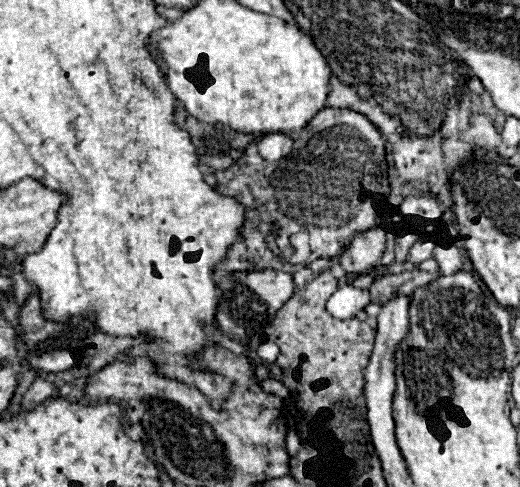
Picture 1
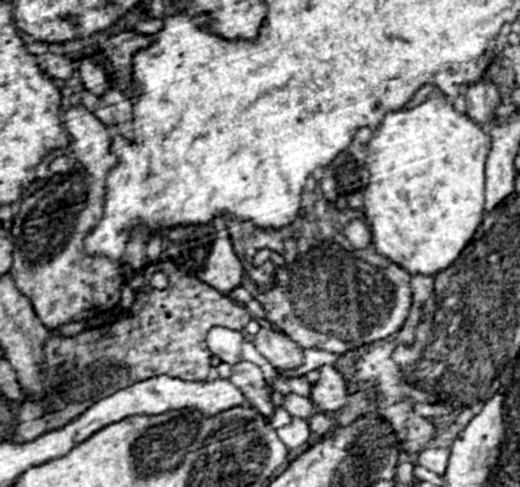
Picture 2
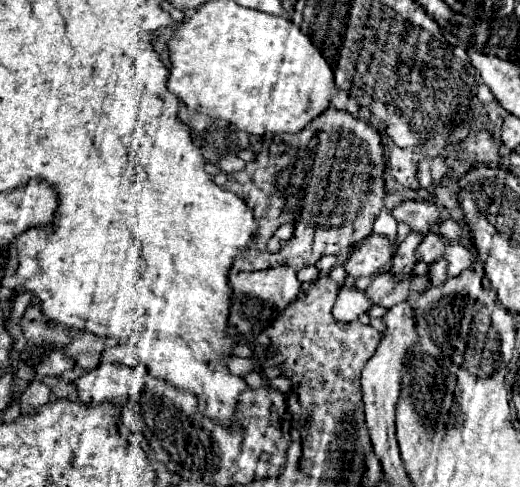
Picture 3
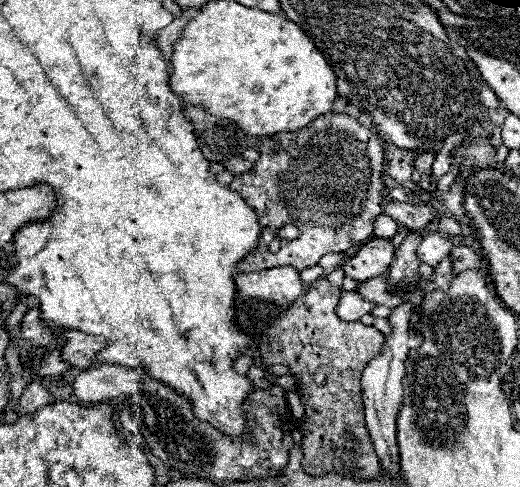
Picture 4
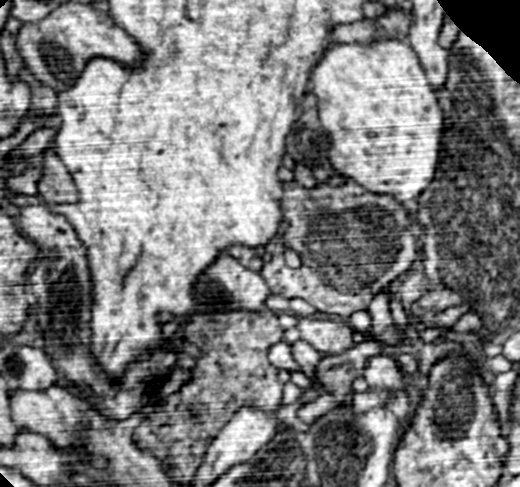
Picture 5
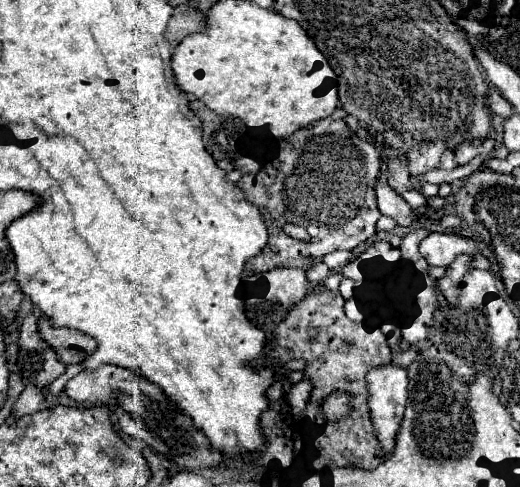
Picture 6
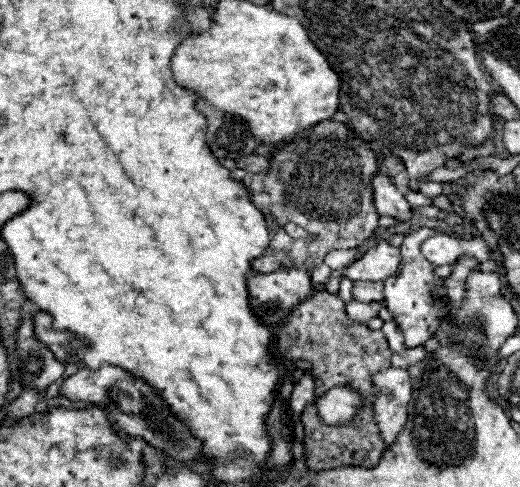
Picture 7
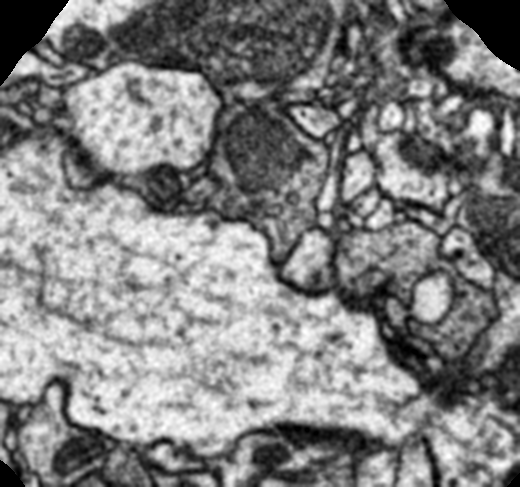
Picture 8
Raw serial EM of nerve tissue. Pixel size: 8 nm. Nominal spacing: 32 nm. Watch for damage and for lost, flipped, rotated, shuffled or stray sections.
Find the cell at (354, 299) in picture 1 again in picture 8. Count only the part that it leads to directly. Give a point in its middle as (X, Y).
(382, 217)

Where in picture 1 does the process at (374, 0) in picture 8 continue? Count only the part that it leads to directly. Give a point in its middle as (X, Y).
(514, 131)

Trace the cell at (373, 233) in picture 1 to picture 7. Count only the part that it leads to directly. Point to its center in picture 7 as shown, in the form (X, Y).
(378, 263)

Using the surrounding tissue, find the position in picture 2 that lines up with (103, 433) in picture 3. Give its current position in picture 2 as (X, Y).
(37, 140)

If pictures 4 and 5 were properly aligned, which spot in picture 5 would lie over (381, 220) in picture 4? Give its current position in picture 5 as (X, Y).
(362, 313)

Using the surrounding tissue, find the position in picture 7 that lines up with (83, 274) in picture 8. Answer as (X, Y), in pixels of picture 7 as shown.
(115, 138)

